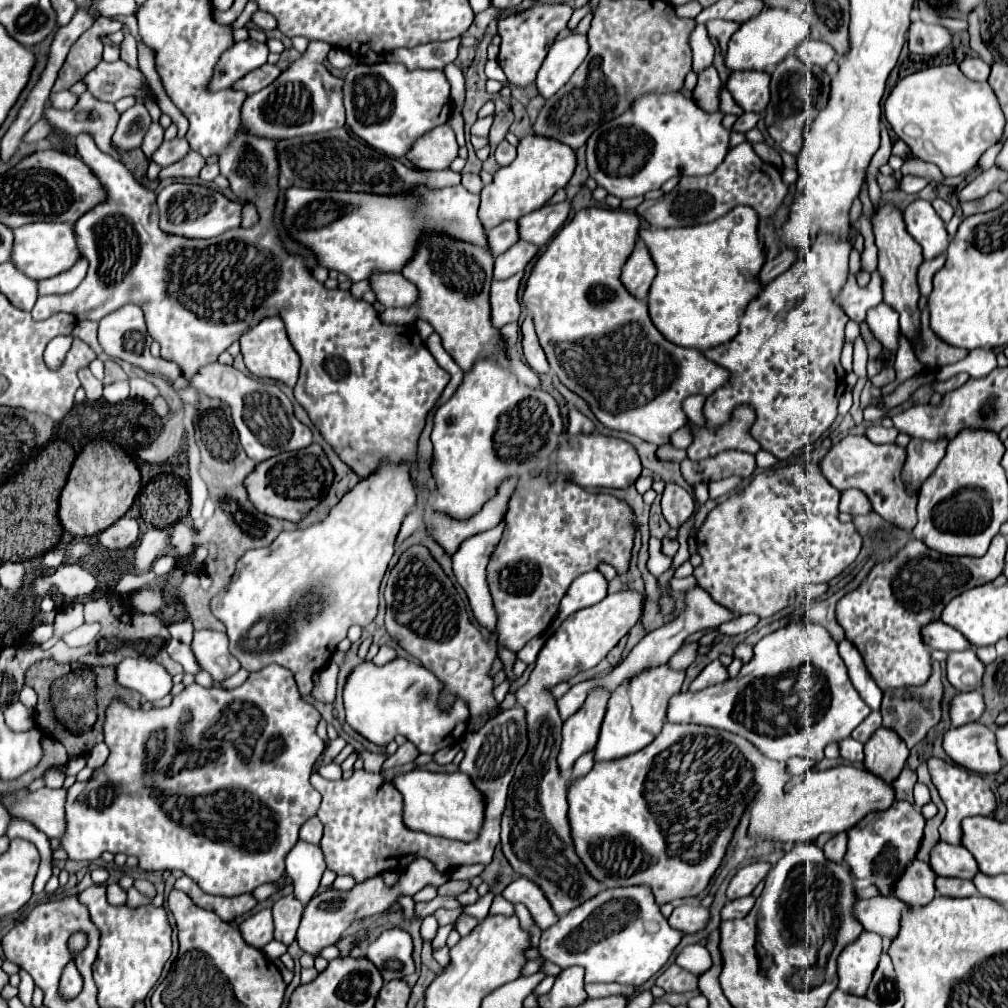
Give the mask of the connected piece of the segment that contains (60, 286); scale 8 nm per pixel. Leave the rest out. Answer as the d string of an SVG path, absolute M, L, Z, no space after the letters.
M81 259L75 267L71 267L71 271L65 271L51 279L39 281L37 291L39 291L39 295L63 295L63 293L69 293L75 287L79 287L79 283L85 279L85 275L87 275L87 259Z

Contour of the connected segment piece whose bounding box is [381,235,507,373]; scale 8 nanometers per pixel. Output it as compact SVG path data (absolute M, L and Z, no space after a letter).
M441 235L427 237L421 241L417 255L405 265L401 273L417 285L421 299L419 305L411 309L385 309L381 313L385 323L409 325L415 319L429 321L441 335L445 351L453 357L463 373L471 371L471 367L481 357L493 357L501 365L507 365L505 339L491 323L489 289L493 281L493 257L485 249L463 241L455 243L455 239Z

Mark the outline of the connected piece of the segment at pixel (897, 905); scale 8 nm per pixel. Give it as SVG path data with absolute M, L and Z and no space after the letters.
M893 895L871 897L859 899L853 905L853 915L865 931L875 931L885 943L891 943L891 939L895 939L895 933L899 931L899 919L905 909L909 909L909 905L901 899L895 899Z

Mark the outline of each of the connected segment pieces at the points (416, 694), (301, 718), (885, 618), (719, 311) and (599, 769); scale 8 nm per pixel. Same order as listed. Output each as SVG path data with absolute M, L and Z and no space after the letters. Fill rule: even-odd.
M393 659L391 663L377 667L365 661L349 675L343 689L347 723L377 747L387 747L395 735L403 735L419 749L419 753L433 755L457 743L465 735L469 723L469 705L463 699L457 699L447 715L439 711L442 687L439 679L419 663Z
M267 665L259 673L251 673L251 677L241 687L235 687L235 689L223 689L219 685L215 685L211 689L201 687L201 685L189 685L179 695L175 695L175 699L173 699L173 703L169 707L163 707L163 709L151 709L151 711L145 711L141 707L131 709L127 703L123 703L119 697L115 697L109 703L107 711L105 711L103 733L105 733L105 745L109 747L109 757L107 757L105 765L95 769L89 781L75 783L67 791L67 805L65 805L67 833L65 833L63 841L61 841L63 849L67 851L67 857L73 859L73 861L95 861L95 859L101 857L103 851L133 855L133 857L139 859L139 865L141 865L143 871L179 869L187 877L191 877L205 893L209 893L209 895L225 895L225 897L251 893L261 883L279 881L281 873L285 871L287 851L291 851L291 847L299 841L301 825L307 819L315 817L317 811L319 811L321 795L309 783L311 767L315 763L315 759L319 757L319 753L323 751L323 741L317 737L319 721L321 721L319 711L299 695L291 671L283 669L281 665ZM181 739L185 739L187 745L201 751L203 755L201 755L201 761L199 761L197 767L193 767L193 769L185 767L185 769L181 769L177 773L171 773L169 767L173 763L173 757L177 753L177 743Z
M995 535L983 557L939 555L919 539L911 539L893 557L879 561L857 589L839 599L837 623L843 627L845 639L861 653L869 675L881 691L927 683L927 677L931 677L931 653L923 643L921 629L939 621L943 607L953 597L1001 575L1005 549L1003 535Z
M739 205L715 223L677 229L647 229L641 231L641 239L647 243L657 265L657 277L649 291L649 313L665 339L679 347L691 347L697 351L707 351L719 343L731 341L739 333L739 319L743 317L747 303L751 303L765 285L757 277L767 263L757 213L751 207Z
M665 723L655 743L635 755L595 763L585 777L569 787L569 823L577 853L585 863L593 863L593 877L605 887L647 885L657 905L699 895L721 867L745 809L759 789L757 767L763 759L753 743L735 733L703 725Z

